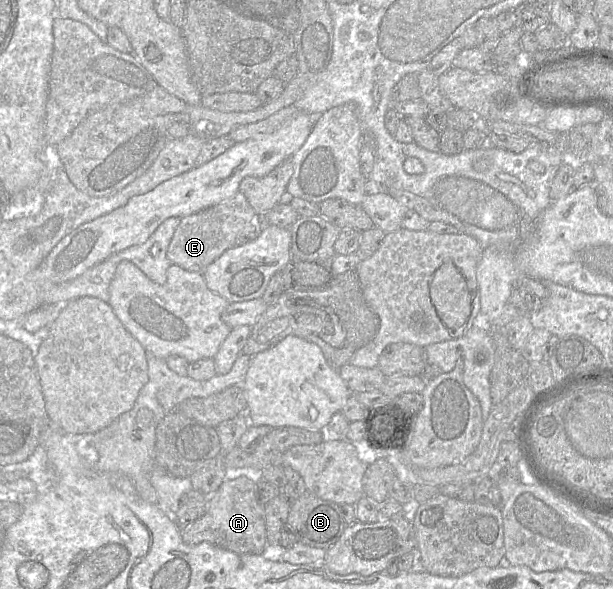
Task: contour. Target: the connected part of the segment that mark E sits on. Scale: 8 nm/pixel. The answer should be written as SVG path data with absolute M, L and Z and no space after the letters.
M238 192L212 207L182 217L167 249L167 258L188 271L203 273L205 268L226 250L255 239L263 225L243 194Z

